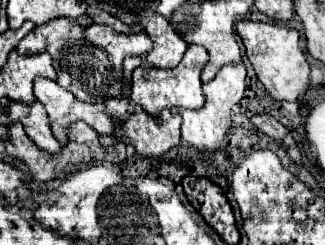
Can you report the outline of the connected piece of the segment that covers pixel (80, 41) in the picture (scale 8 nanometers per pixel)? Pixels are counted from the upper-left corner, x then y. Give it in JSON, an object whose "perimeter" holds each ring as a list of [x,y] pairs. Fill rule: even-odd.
{"perimeter":[[[55,18],[53,22],[35,26],[33,32],[29,32],[19,44],[17,52],[21,56],[37,54],[37,52],[49,52],[53,58],[53,68],[57,70],[57,84],[73,92],[79,100],[101,104],[105,98],[121,96],[123,94],[123,60],[125,56],[141,56],[145,58],[151,50],[151,40],[143,32],[135,34],[121,34],[115,32],[107,24],[89,24],[89,26],[77,26],[71,18]],[[43,36],[51,36],[51,42],[43,44]]]}

